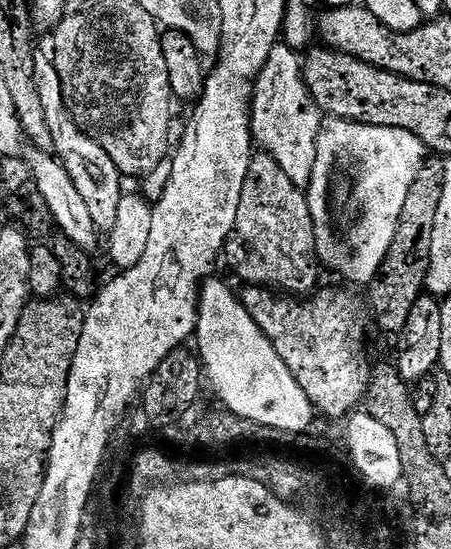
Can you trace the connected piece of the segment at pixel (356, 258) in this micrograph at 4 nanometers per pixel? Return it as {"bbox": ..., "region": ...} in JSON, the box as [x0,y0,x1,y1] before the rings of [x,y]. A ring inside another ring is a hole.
{"bbox":[306,115,427,286],"region":[[[330,115],[323,117],[317,136],[316,162],[310,183],[306,187],[306,198],[315,224],[318,261],[327,271],[330,269],[341,272],[354,284],[368,286],[373,282],[395,240],[408,191],[419,176],[427,157],[426,146],[407,129],[366,125]],[[348,159],[356,162],[354,198],[362,214],[360,225],[356,232],[349,234],[346,243],[334,232],[328,200],[334,170],[340,160]]]}

